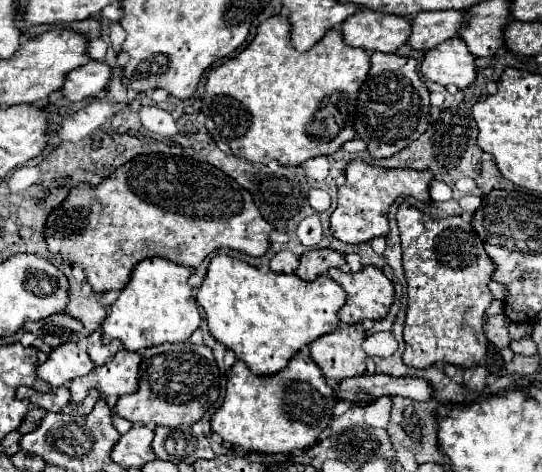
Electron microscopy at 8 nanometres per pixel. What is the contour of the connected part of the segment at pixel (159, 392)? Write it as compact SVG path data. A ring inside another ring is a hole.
M192 341L168 343L142 351L142 371L140 371L140 389L134 395L120 397L114 411L128 419L132 425L192 425L204 417L204 413L220 397L220 371L214 361L212 349L206 345L194 345Z

